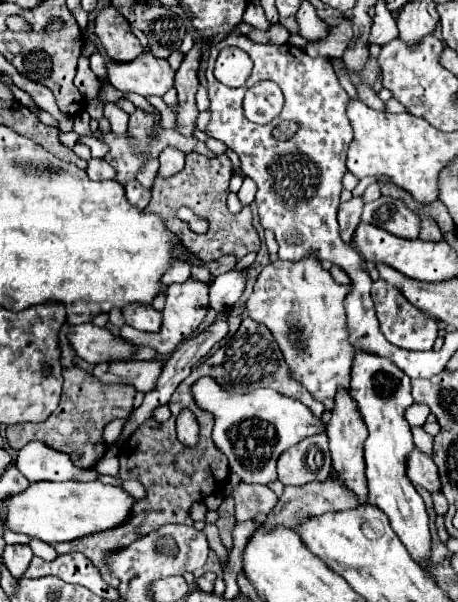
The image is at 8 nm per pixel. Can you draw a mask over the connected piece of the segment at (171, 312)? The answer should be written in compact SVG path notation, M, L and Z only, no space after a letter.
M188 279L186 283L170 283L166 287L166 307L164 307L164 321L160 331L156 333L142 333L130 325L124 325L120 331L120 337L126 341L132 341L136 345L146 345L156 349L160 355L170 355L180 341L184 341L188 335L192 335L198 325L204 321L204 315L208 311L208 283L200 283L194 279Z

